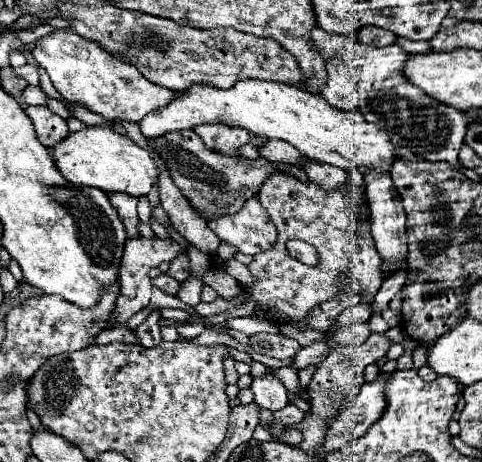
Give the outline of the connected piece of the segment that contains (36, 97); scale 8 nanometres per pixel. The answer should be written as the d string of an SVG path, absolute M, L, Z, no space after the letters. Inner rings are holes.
M28 85L22 91L22 99L26 101L26 105L46 105L46 95L39 86Z

